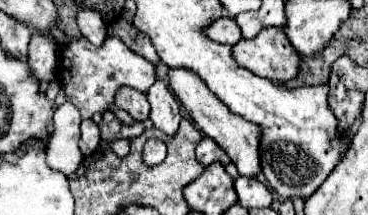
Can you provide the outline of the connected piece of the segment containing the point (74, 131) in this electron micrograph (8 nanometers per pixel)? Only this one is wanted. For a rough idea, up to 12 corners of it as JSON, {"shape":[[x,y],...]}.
{"shape":[[71,103],[55,111],[47,165],[77,171],[81,115]]}

